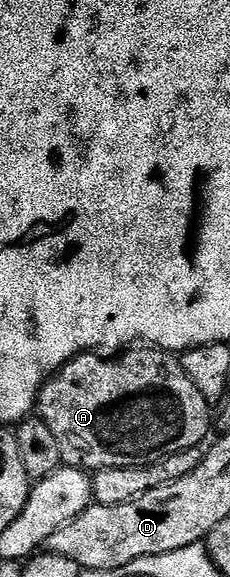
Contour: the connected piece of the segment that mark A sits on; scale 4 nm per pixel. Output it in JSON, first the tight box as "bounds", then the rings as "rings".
{"bounds":[38,347,212,471],"rings":[[[131,347],[112,356],[115,357],[112,361],[106,361],[103,357],[106,356],[95,351],[79,354],[68,365],[64,365],[58,373],[47,378],[43,391],[39,395],[38,416],[42,417],[43,422],[49,427],[49,431],[53,431],[53,436],[57,438],[57,447],[63,456],[64,466],[84,471],[108,469],[109,467],[145,467],[146,465],[155,465],[158,461],[163,461],[186,449],[200,448],[204,444],[202,441],[206,439],[207,432],[211,429],[212,406],[205,399],[205,395],[201,395],[201,391],[197,391],[197,387],[193,387],[193,379],[189,379],[189,375],[185,375],[178,356],[154,347]]]}

